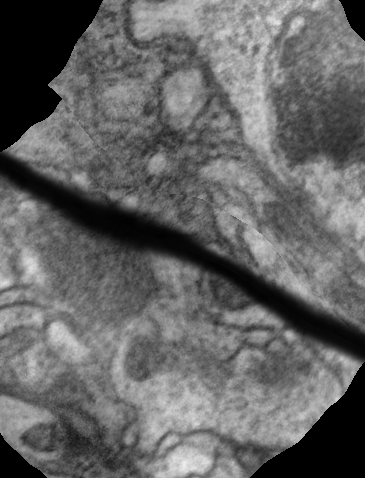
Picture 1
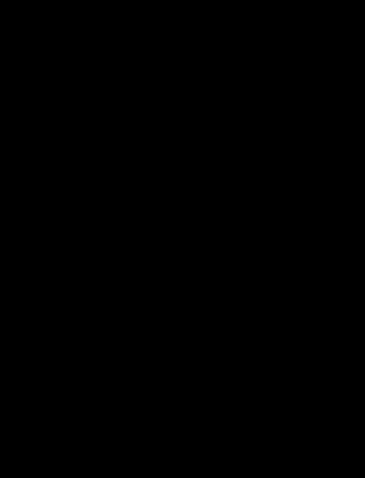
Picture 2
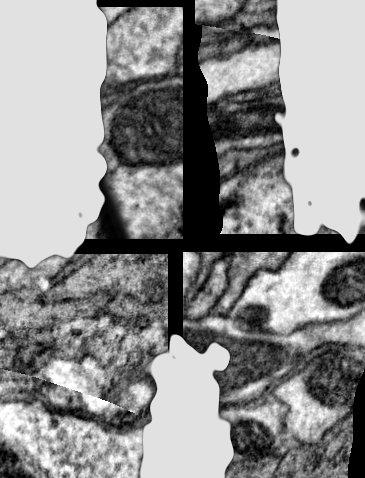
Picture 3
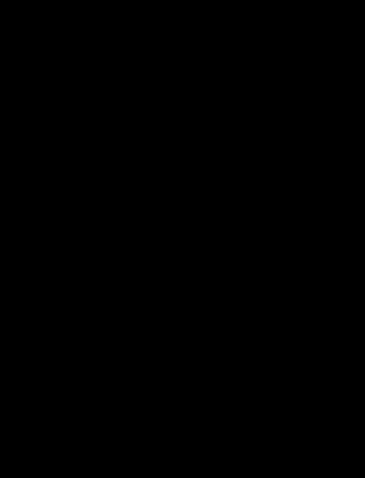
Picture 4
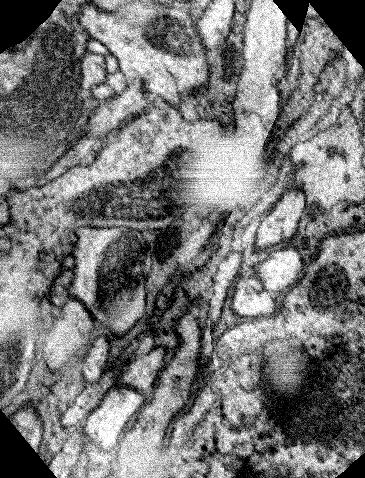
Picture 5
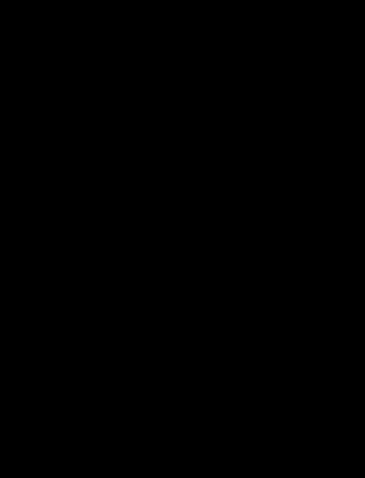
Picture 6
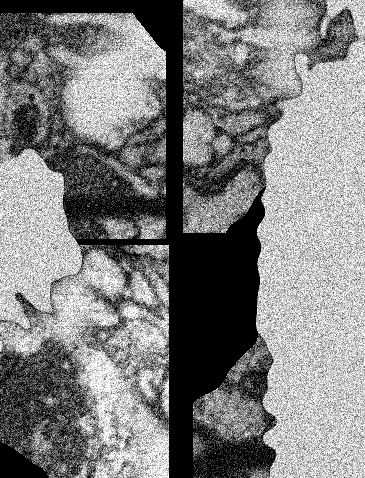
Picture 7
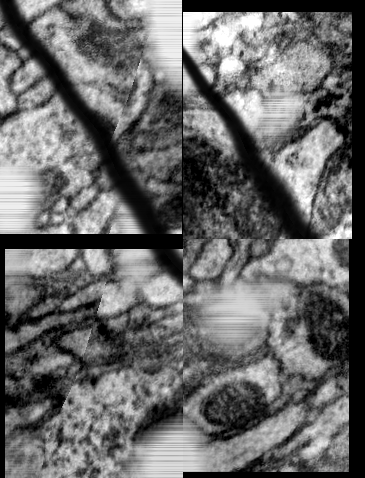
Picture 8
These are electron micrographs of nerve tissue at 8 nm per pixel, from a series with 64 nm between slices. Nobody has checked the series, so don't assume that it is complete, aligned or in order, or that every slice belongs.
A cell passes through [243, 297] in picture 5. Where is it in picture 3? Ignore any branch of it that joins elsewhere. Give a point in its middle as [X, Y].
[62, 395]

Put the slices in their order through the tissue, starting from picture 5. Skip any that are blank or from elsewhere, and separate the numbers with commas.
5, 8, 1, 7, 3

